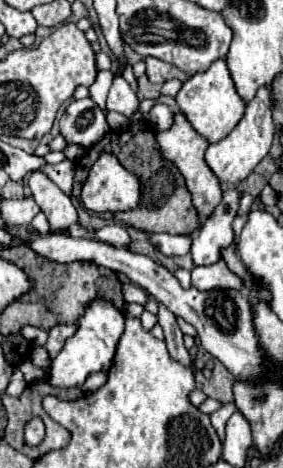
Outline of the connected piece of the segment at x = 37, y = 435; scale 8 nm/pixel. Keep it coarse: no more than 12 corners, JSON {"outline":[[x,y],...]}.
{"outline":[[33,418],[25,426],[25,442],[37,446],[45,436],[43,422]]}

